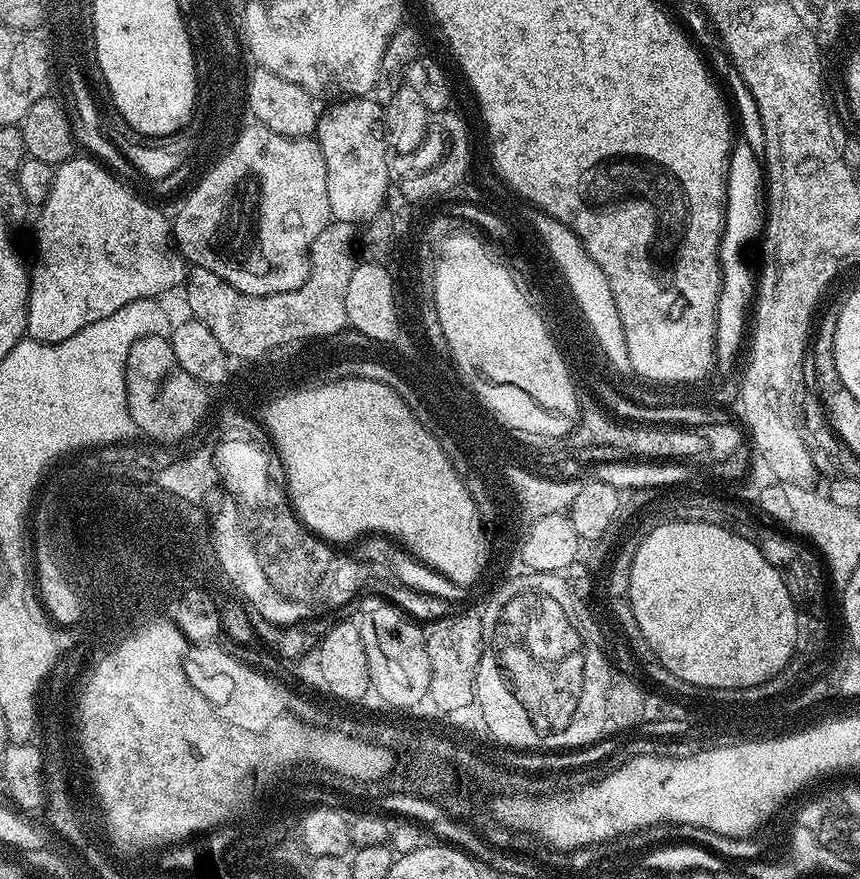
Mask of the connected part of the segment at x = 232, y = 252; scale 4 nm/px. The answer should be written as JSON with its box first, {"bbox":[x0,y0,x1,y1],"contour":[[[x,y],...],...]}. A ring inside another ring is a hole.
{"bbox":[171,128,332,296],"contour":[[[256,128],[255,131],[245,132],[243,139],[236,144],[236,148],[232,149],[231,156],[228,156],[228,159],[224,160],[223,164],[220,164],[216,171],[208,176],[198,190],[192,188],[188,194],[184,205],[176,212],[176,220],[174,216],[171,225],[174,243],[180,249],[180,255],[189,265],[210,270],[210,274],[218,274],[218,278],[222,278],[230,286],[234,286],[234,290],[251,296],[297,292],[308,281],[312,243],[318,238],[318,234],[322,234],[322,230],[326,230],[326,226],[332,220],[330,194],[326,194],[326,158],[320,149],[319,139],[313,138],[309,143],[302,144],[300,139],[294,142],[282,140],[271,132],[259,128]]]}

